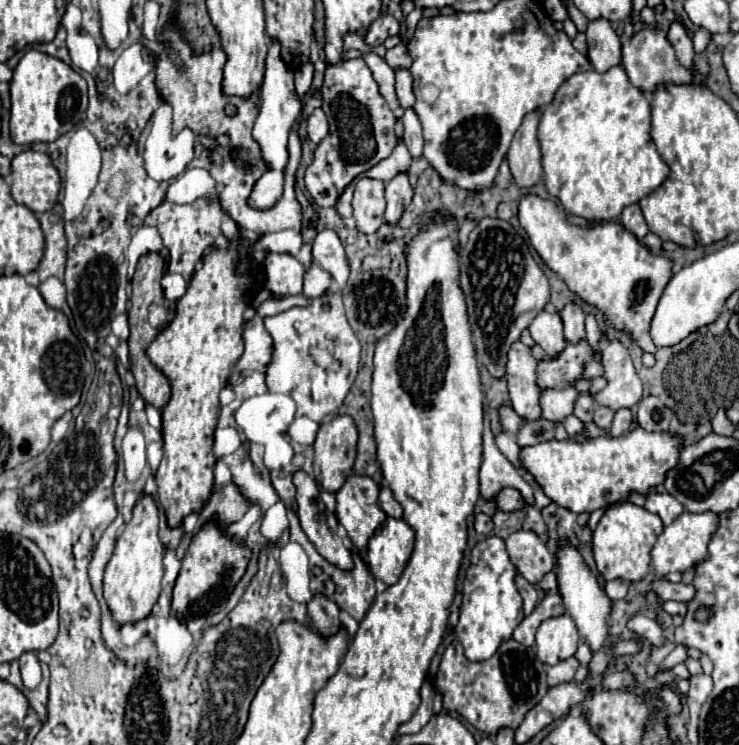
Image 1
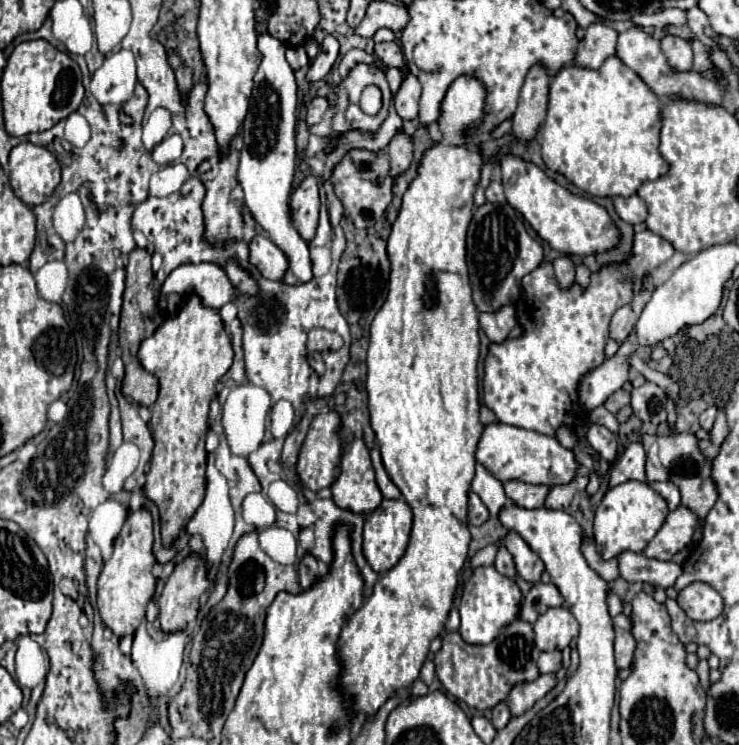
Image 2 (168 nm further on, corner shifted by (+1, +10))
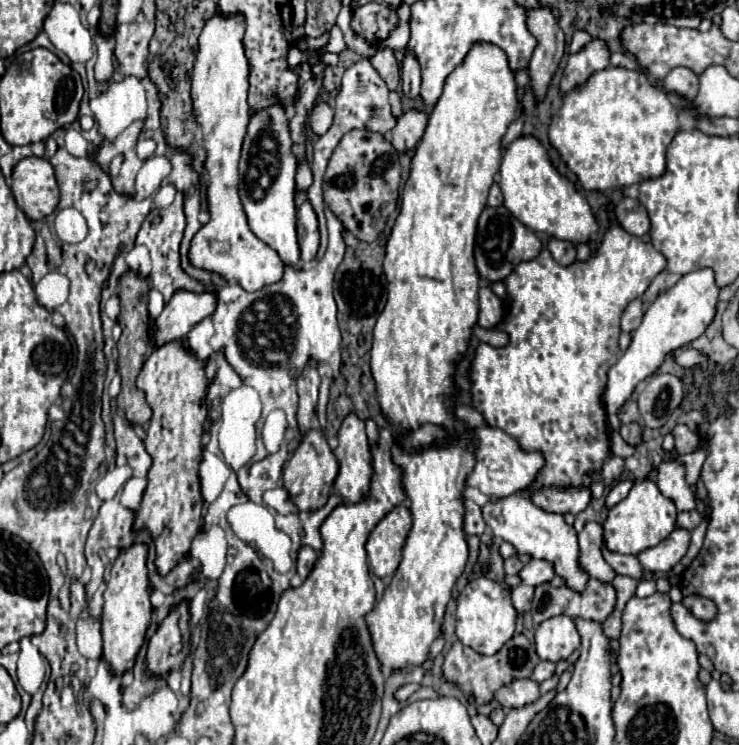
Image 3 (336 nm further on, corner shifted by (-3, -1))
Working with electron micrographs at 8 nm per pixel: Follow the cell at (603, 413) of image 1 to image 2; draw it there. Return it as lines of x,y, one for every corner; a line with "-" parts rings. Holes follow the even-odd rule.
618,390
618,392
614,392
614,394
604,402
604,408
606,408
608,412
616,414
616,412
618,412
620,408
624,408
628,402
630,402
630,394
624,392
624,390

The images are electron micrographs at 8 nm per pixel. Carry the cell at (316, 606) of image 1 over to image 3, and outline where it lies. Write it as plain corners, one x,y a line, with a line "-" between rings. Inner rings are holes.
302,545
302,547
298,549
296,569
298,569
298,575
300,575
302,579
306,579
306,577
308,577
308,573
310,573
310,569
314,567
314,561
316,561
316,559
318,559
318,553
316,553
312,547

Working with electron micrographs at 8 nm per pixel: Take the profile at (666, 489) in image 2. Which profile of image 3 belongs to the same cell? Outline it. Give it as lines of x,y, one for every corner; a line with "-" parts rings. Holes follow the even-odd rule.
692,451
686,455
674,455
670,461
658,465
656,485
664,497
672,499
678,511
696,509
696,483
700,467
704,463
704,451

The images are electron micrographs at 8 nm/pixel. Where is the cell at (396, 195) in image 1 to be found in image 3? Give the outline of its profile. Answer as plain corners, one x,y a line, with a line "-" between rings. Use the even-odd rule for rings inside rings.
408,109
402,117
398,117
396,127
390,131
390,141
398,153
404,153
410,147
416,147
416,143
420,141
420,135
424,135
426,121
428,121
428,113
418,109

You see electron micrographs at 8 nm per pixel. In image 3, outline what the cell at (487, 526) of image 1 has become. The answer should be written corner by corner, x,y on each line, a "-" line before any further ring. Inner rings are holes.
464,501
464,531
468,535
482,535
486,531
486,523
482,517
482,509
474,501

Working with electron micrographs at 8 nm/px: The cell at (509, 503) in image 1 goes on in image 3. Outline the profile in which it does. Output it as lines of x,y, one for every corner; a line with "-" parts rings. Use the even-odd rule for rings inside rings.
548,487
548,489
534,491
532,499
544,511
560,513
560,515
566,515
566,513
578,515
590,503
590,491
588,489
566,489
566,491
562,491
556,487

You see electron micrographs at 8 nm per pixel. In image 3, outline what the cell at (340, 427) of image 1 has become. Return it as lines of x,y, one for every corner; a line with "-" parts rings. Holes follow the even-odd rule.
312,429
302,437
300,445
288,459
284,473
282,473
282,487
290,493
292,503
296,503
296,507
300,511
316,511
316,509
324,507
324,503
328,501
330,485
334,483
336,475
338,475
338,461
334,457
332,449
328,447
322,431

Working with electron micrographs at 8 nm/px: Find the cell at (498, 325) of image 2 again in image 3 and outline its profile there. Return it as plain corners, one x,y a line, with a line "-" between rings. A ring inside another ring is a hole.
482,285
478,291
480,297
480,311
478,311
478,323
484,329
494,329
496,323
504,317
504,303
500,297
492,293
488,285

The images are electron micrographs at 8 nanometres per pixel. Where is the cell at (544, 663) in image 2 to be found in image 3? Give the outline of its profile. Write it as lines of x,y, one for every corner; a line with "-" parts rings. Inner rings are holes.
540,661
540,663
534,667
534,671
532,671
530,679
532,679
532,681
536,681
536,683
542,683
544,679
548,679
548,677
552,677
552,675
554,675
554,663

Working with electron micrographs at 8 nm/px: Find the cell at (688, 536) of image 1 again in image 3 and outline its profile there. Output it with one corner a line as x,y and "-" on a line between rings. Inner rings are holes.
674,529
668,539
660,541
656,547
650,547
638,555
642,569
652,573
666,573
670,571
688,551
690,533
684,529

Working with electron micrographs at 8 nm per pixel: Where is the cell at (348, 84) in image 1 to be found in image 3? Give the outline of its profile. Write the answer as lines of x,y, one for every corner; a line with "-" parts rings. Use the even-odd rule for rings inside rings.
304,201
298,209
298,221
296,221
296,229
298,229
298,245
300,245
300,259
304,263
312,261
316,257
318,251
318,221
316,221
316,213
312,209
312,205
308,201

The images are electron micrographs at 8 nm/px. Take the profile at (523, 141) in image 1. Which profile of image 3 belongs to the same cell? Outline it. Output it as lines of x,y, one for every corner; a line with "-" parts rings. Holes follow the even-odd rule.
540,3
534,9
526,9
528,31
536,37
536,49
530,59
530,85
536,99
546,95
548,83
558,67
558,61
564,53
564,33
552,13
552,9

